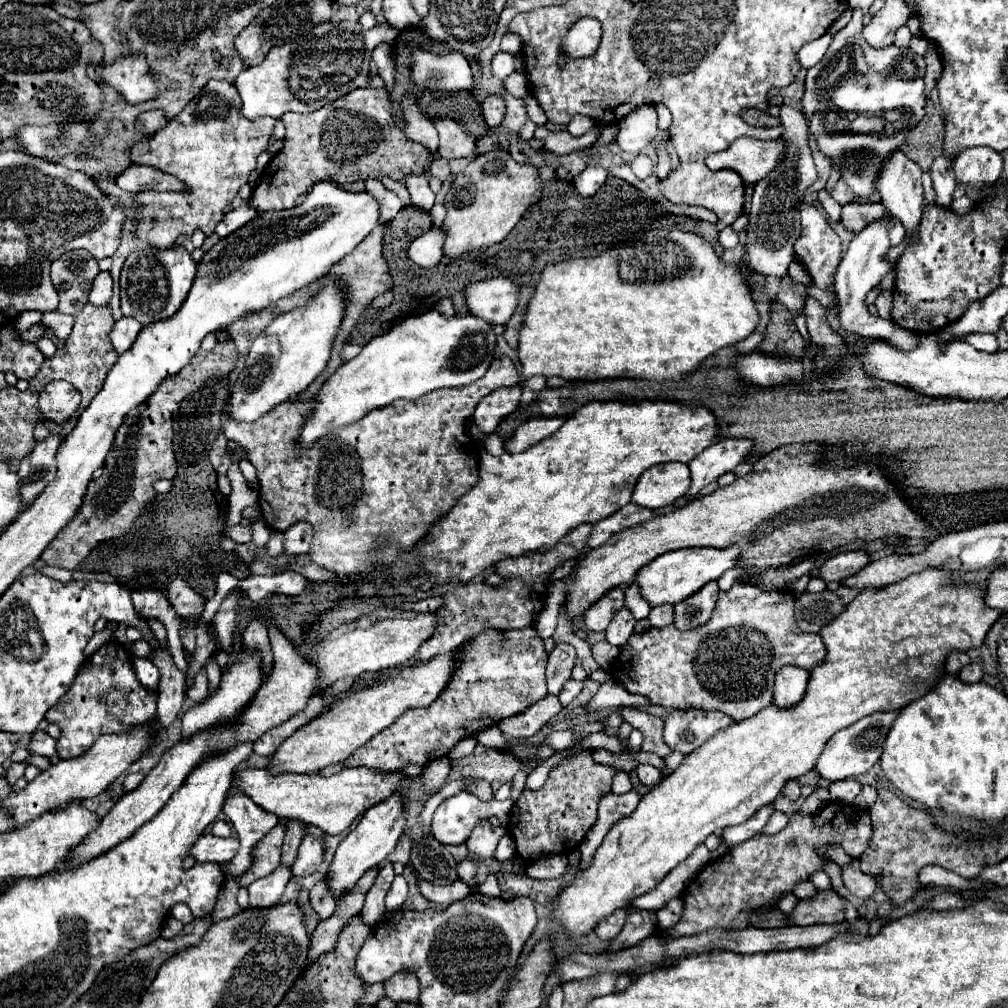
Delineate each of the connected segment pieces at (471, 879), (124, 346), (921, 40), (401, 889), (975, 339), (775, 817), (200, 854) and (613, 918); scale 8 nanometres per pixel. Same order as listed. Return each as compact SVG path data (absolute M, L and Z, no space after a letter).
M466 856L460 864L458 864L458 878L470 886L470 890L478 890L478 882L476 882L476 872L478 872L478 864Z
M120 318L114 324L112 332L110 332L110 340L112 340L114 350L118 354L126 352L134 344L134 340L136 340L136 336L138 336L140 330L142 330L142 324L138 324L136 320L132 320L132 318Z
M916 34L916 36L912 36L910 50L912 50L914 54L926 56L926 50L928 50L928 40L926 40L926 36L924 36L924 34Z
M396 876L392 882L392 888L388 890L388 896L386 896L386 910L388 912L400 910L404 906L406 896L408 896L408 884L406 884L404 876Z
M976 334L976 336L968 336L966 340L968 344L976 346L978 350L982 352L998 352L1000 346L998 346L998 340L994 334Z
M774 812L768 820L768 824L760 830L760 834L776 834L788 824L788 816L784 812Z
M204 834L196 840L192 846L190 856L196 858L196 862L228 862L238 852L238 838L216 838L212 834Z
M624 908L612 912L610 916L606 916L606 918L596 926L596 934L598 934L602 940L614 940L614 938L620 934L624 922L626 922L626 914L628 914L628 912L626 912Z

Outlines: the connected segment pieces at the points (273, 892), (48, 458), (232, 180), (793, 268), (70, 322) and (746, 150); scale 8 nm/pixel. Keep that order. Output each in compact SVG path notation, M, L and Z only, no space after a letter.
M280 864L272 874L258 878L250 884L250 906L254 908L268 908L268 906L276 906L282 898L282 892L288 884L288 880L292 878L292 872L288 866Z
M48 434L44 440L36 444L32 454L28 454L18 468L22 478L20 490L24 492L24 500L36 500L36 496L56 478L56 452L62 446L62 434Z
M210 80L210 84L202 88L202 92L196 96L196 100L192 100L180 112L180 116L170 120L166 124L166 128L158 130L154 134L154 138L140 140L134 146L132 160L136 164L148 164L148 166L160 168L162 172L176 176L178 180L186 182L186 186L188 186L186 194L184 192L140 192L140 194L136 194L140 206L142 206L142 214L144 214L144 220L136 222L136 232L144 242L150 242L154 248L172 248L176 238L182 234L190 236L196 230L202 230L204 236L214 234L216 224L224 216L224 208L232 202L238 188L248 182L250 172L256 168L258 156L266 150L266 146L272 138L274 122L276 122L270 116L264 116L264 118L258 118L252 122L240 114L240 108L242 108L242 100L232 82Z
M795 258L791 262L788 269L788 275L796 282L802 283L805 286L810 285L811 276L798 258Z
M44 312L44 318L42 318L42 324L50 326L54 330L54 334L62 340L66 340L72 332L72 326L74 326L74 316L68 316L68 314L60 314L60 312Z
M752 136L736 138L728 150L712 152L706 156L710 170L732 168L744 182L758 182L768 176L786 156L784 140L758 140Z

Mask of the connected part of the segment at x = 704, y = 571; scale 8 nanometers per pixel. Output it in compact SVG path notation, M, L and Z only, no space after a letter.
M730 544L728 548L684 548L684 550L672 550L650 564L646 564L638 576L636 582L640 584L642 596L650 602L650 606L660 604L678 604L680 600L686 600L688 596L696 594L704 584L718 580L728 568L734 568L736 560L740 558L740 548L736 544Z

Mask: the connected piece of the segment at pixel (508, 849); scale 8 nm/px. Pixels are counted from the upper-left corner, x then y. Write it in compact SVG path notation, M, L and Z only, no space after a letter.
M506 834L500 842L498 842L498 848L494 852L494 858L498 860L512 860L516 856L516 848L514 848L514 840L510 840L510 836Z

